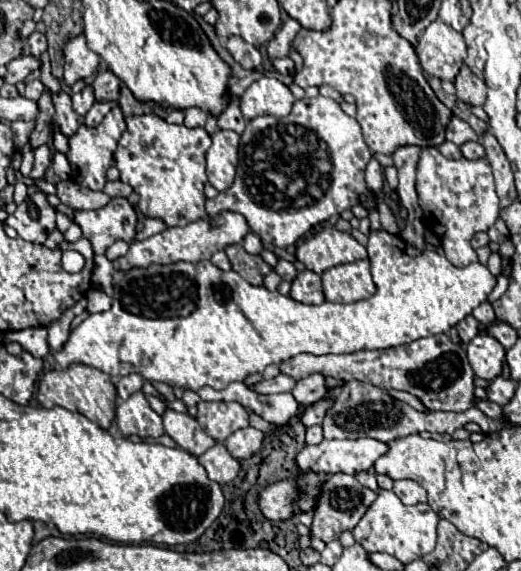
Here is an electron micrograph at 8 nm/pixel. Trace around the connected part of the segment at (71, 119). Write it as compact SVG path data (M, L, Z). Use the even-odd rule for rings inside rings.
M60 93L60 95L52 95L52 99L54 99L54 107L56 107L54 125L60 129L60 133L64 133L66 137L72 137L76 133L76 129L80 127L80 117L76 115L76 111L72 111L70 95Z

